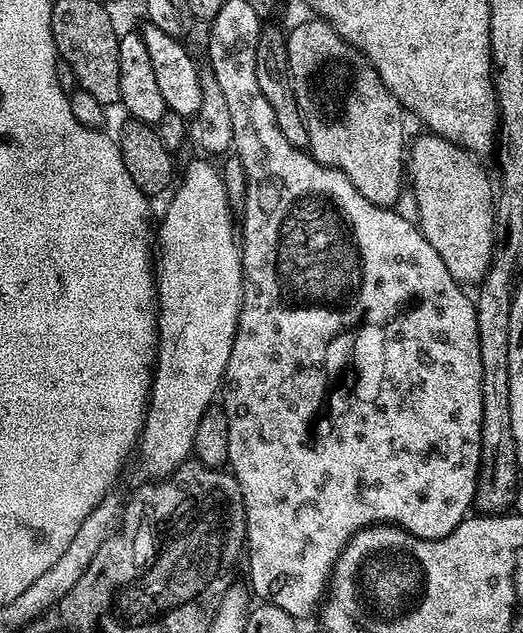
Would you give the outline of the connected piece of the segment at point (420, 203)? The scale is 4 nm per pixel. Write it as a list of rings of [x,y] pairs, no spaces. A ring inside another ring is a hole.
[[[422,134],[409,150],[409,186],[415,197],[417,227],[441,254],[445,270],[460,285],[478,285],[495,252],[495,197],[493,184],[476,157],[460,144],[434,134]]]

